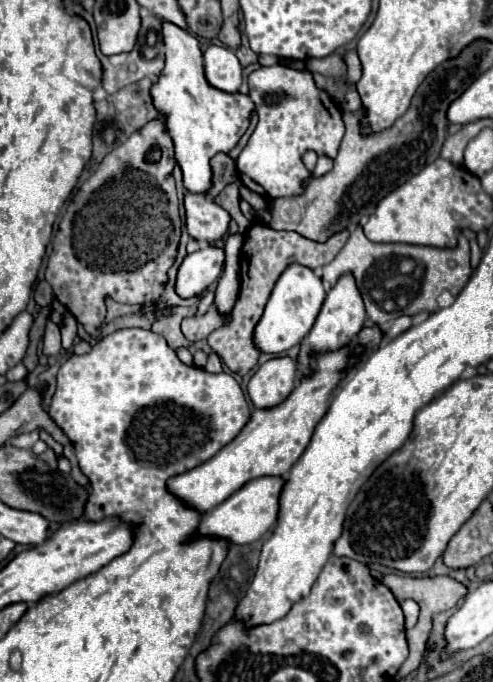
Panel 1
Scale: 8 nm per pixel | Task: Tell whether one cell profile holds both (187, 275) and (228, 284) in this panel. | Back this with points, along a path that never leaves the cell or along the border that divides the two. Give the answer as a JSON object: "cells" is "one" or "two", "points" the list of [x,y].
{"cells":"two","points":[[214,288],[217,281],[219,280],[219,277],[221,276],[221,273],[223,273],[223,267],[225,266],[225,252],[222,246]]}

